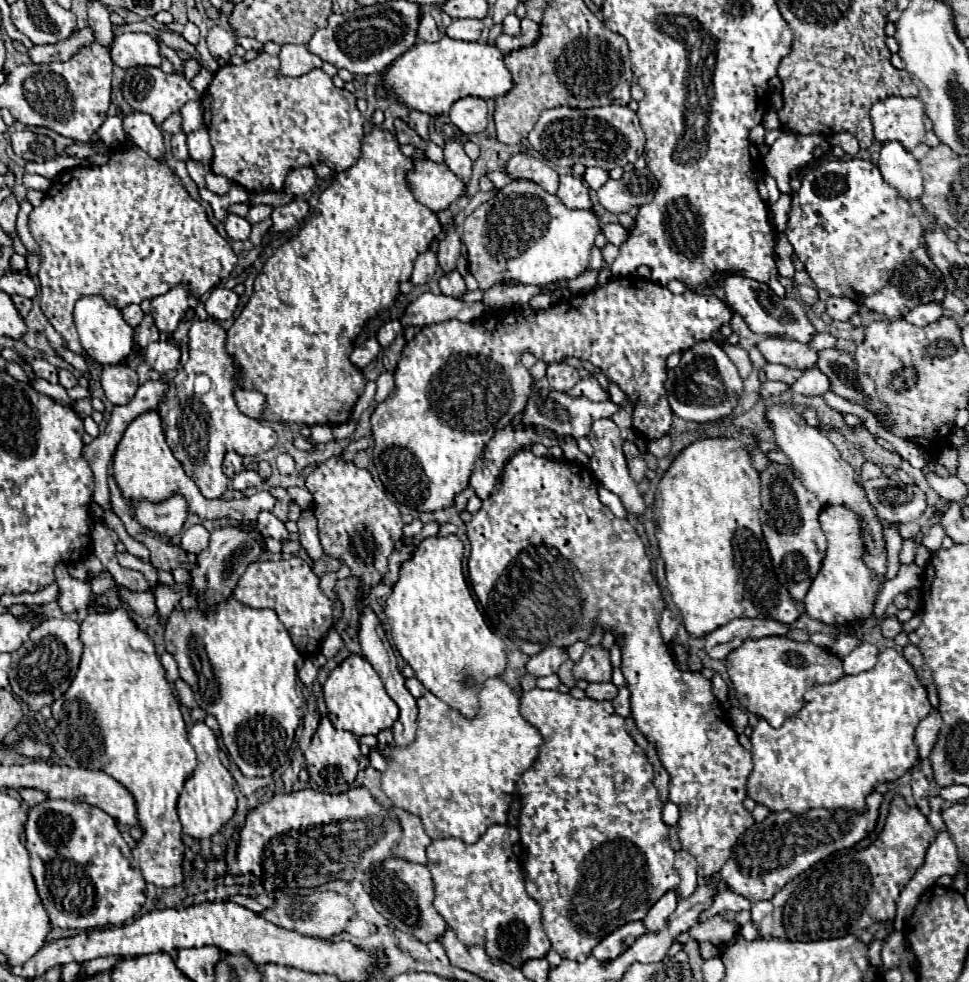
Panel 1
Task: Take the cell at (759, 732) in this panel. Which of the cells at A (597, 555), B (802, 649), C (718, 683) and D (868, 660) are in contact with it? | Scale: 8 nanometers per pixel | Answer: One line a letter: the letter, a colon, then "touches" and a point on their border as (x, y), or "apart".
A: touches (749, 773)
B: touches (802, 706)
C: apart
D: touches (865, 670)

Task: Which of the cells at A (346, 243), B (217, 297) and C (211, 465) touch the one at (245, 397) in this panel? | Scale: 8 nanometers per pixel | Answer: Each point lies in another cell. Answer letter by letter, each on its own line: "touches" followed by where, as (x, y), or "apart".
A: touches (261, 394)
B: apart
C: touches (241, 410)

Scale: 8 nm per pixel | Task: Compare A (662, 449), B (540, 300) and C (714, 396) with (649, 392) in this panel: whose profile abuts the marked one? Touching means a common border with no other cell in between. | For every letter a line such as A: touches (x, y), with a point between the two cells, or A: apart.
A: touches (659, 437)
B: touches (545, 309)
C: touches (667, 394)

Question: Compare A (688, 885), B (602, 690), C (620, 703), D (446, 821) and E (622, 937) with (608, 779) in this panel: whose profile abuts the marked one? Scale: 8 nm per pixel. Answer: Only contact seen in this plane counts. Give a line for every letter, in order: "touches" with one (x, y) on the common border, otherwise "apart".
A: touches (676, 872)
B: touches (598, 700)
C: touches (615, 711)
D: touches (539, 747)
E: touches (613, 931)

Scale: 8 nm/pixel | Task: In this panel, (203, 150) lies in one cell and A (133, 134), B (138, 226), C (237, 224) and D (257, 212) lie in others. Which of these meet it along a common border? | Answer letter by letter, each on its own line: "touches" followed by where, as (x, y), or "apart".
A: apart
B: apart
C: apart
D: apart

